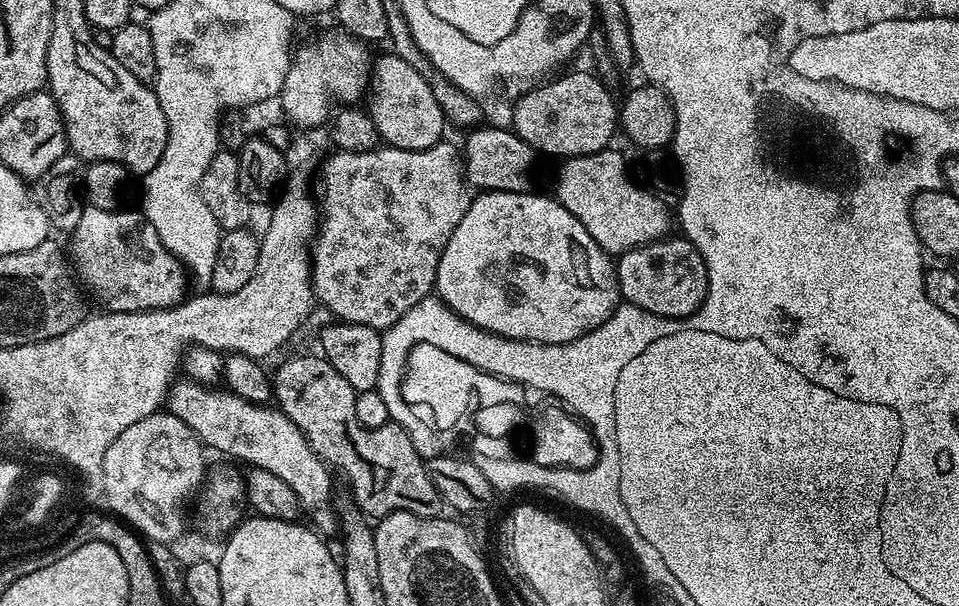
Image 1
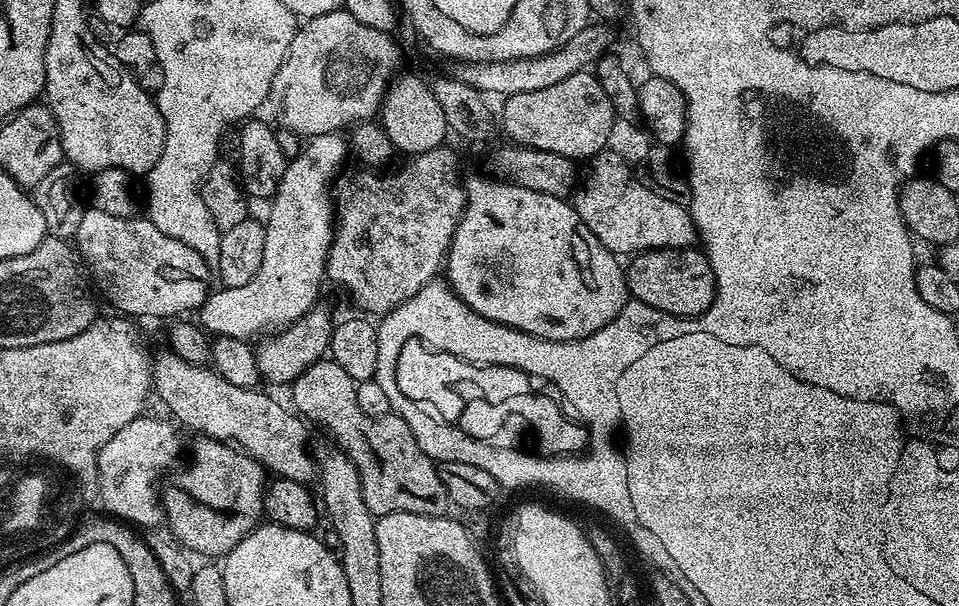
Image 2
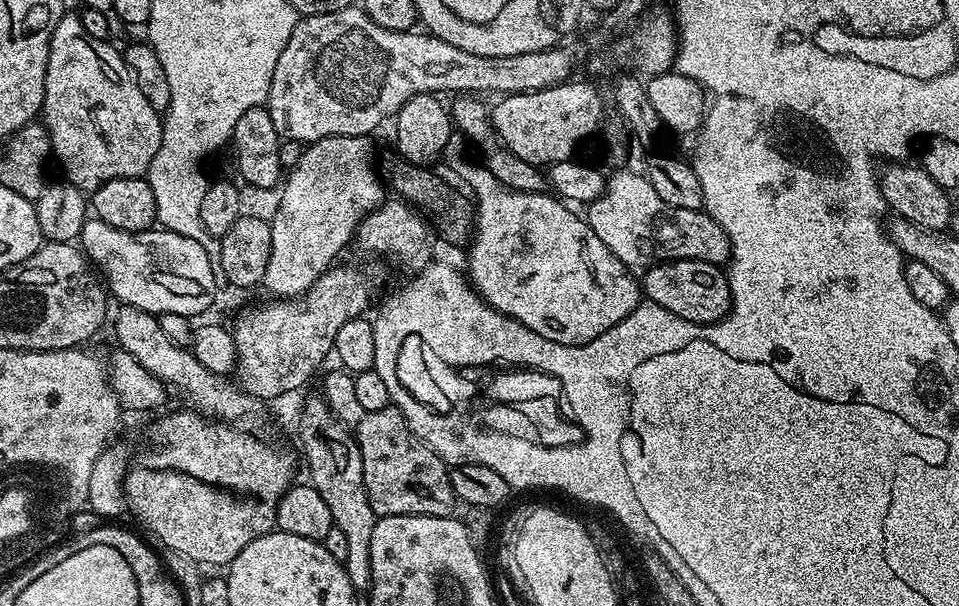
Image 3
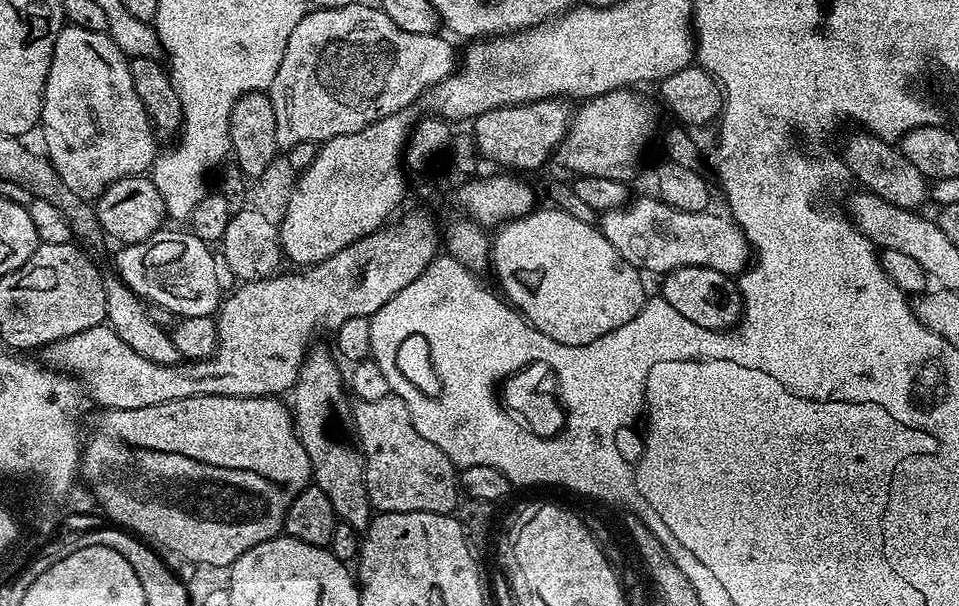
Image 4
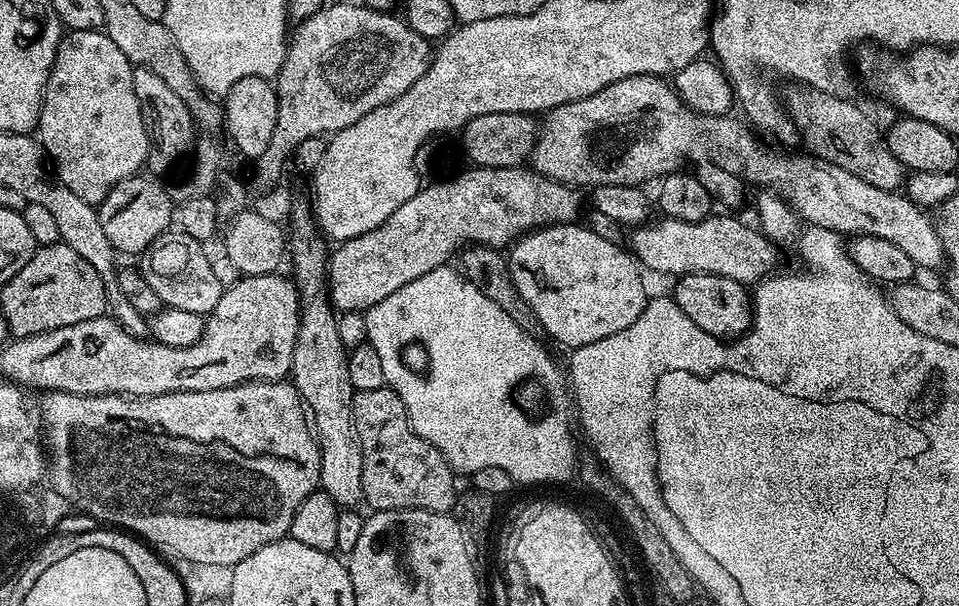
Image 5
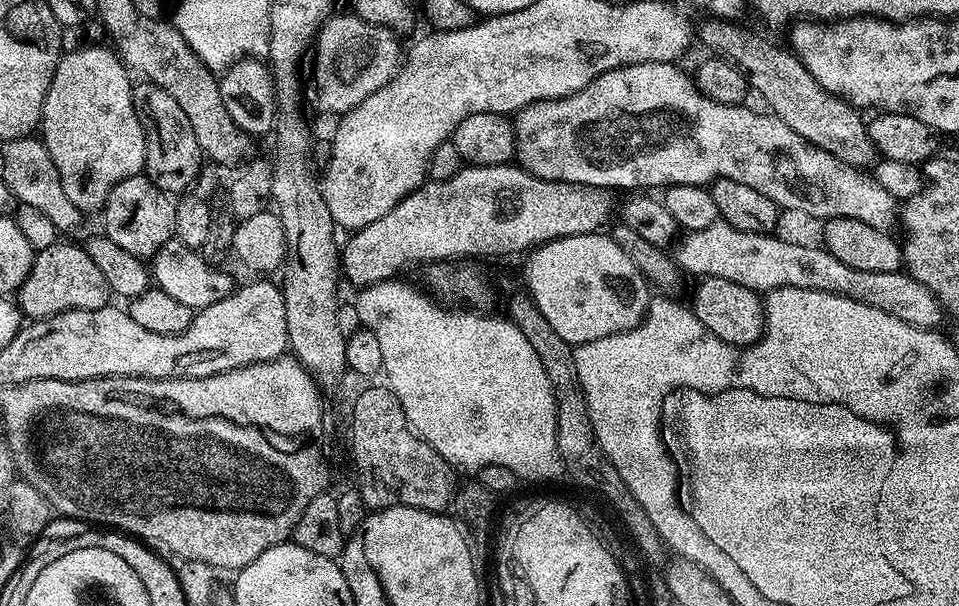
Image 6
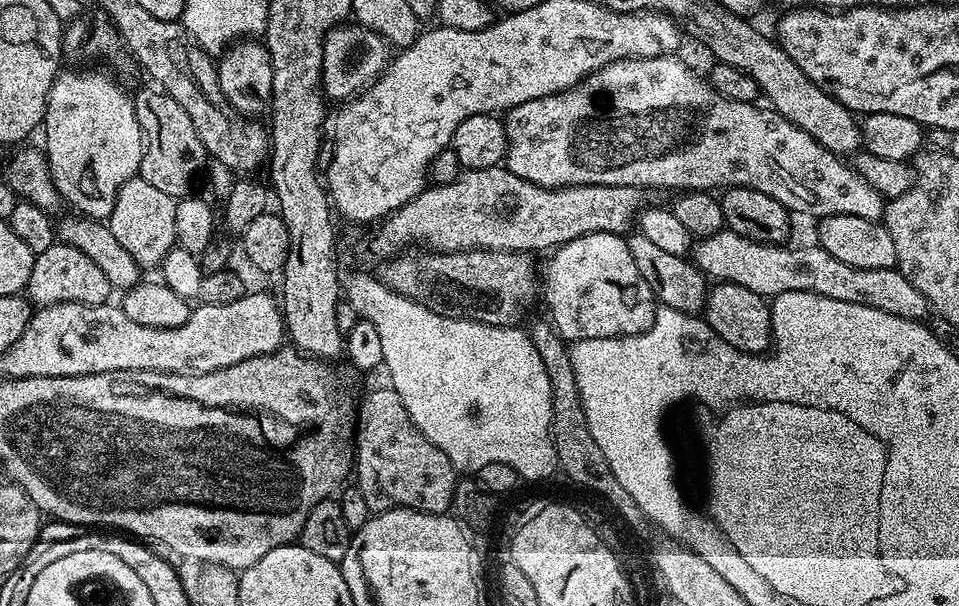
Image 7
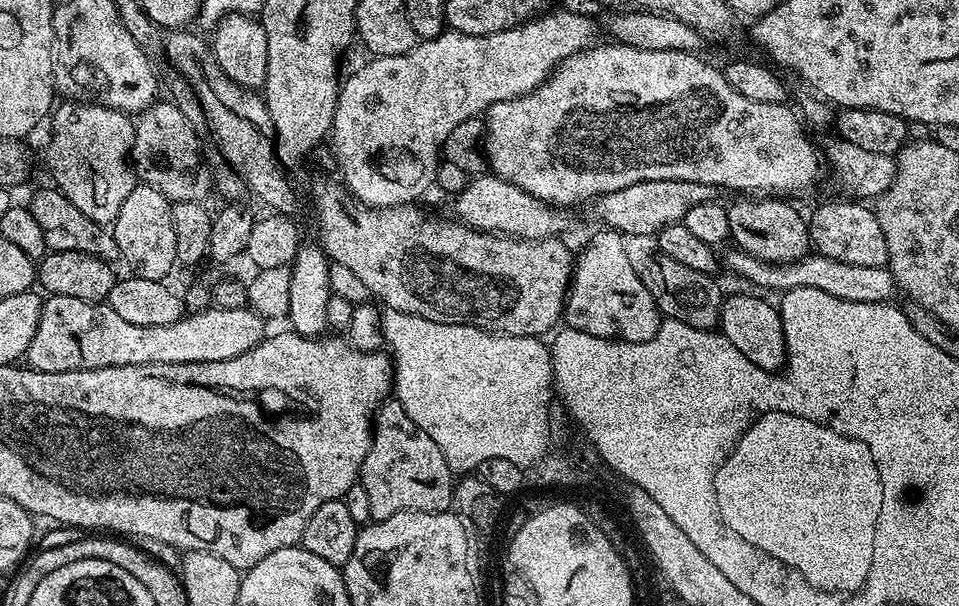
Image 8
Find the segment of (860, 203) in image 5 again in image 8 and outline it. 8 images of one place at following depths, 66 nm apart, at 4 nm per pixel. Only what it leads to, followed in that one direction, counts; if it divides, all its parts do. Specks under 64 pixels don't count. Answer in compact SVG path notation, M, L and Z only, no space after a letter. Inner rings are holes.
M619 42L599 43L587 48L584 52L566 58L548 75L533 92L522 94L513 100L503 100L490 106L486 113L486 135L484 137L484 154L491 175L502 178L522 190L526 194L534 194L542 202L553 206L569 206L580 204L583 200L595 201L598 196L607 192L622 190L626 186L634 186L634 182L647 180L681 180L682 182L702 182L710 184L717 190L733 188L736 194L779 194L784 198L792 198L795 192L804 192L811 184L820 180L822 172L822 156L814 145L808 141L804 133L805 125L801 117L788 109L787 103L771 104L770 102L754 102L754 98L742 98L730 82L726 82L723 71L719 67L699 60L699 55L678 50L642 50L629 44Z

